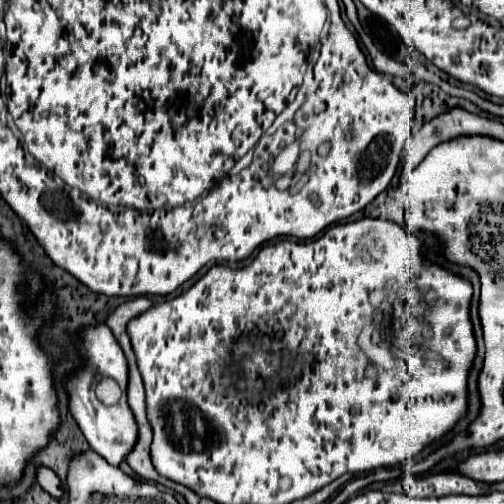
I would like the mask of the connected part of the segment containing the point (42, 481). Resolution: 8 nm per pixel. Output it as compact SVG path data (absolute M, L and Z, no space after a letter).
M38 468L38 484L56 500L60 500L64 496L64 486L62 486L60 478L48 468Z

